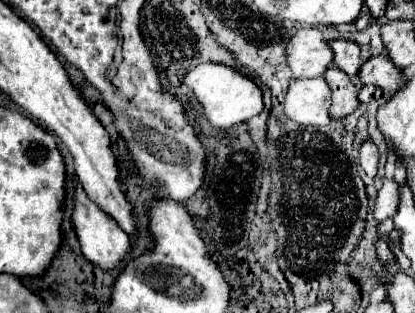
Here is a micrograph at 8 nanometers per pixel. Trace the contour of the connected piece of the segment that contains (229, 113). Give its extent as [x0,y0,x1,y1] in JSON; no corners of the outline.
[183,63,263,129]

